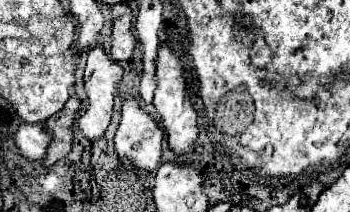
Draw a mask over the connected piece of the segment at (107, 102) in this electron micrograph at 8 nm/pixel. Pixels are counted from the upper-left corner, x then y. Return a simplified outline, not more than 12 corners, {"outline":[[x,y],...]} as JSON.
{"outline":[[102,47],[88,51],[80,133],[104,135],[122,67]]}

